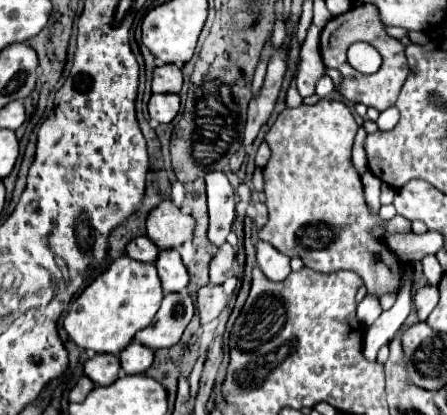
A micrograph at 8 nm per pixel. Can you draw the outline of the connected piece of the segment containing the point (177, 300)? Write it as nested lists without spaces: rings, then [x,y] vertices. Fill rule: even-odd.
[[[167,293],[153,319],[155,323],[137,331],[135,339],[149,349],[173,347],[181,339],[193,313],[193,299],[187,293]]]

